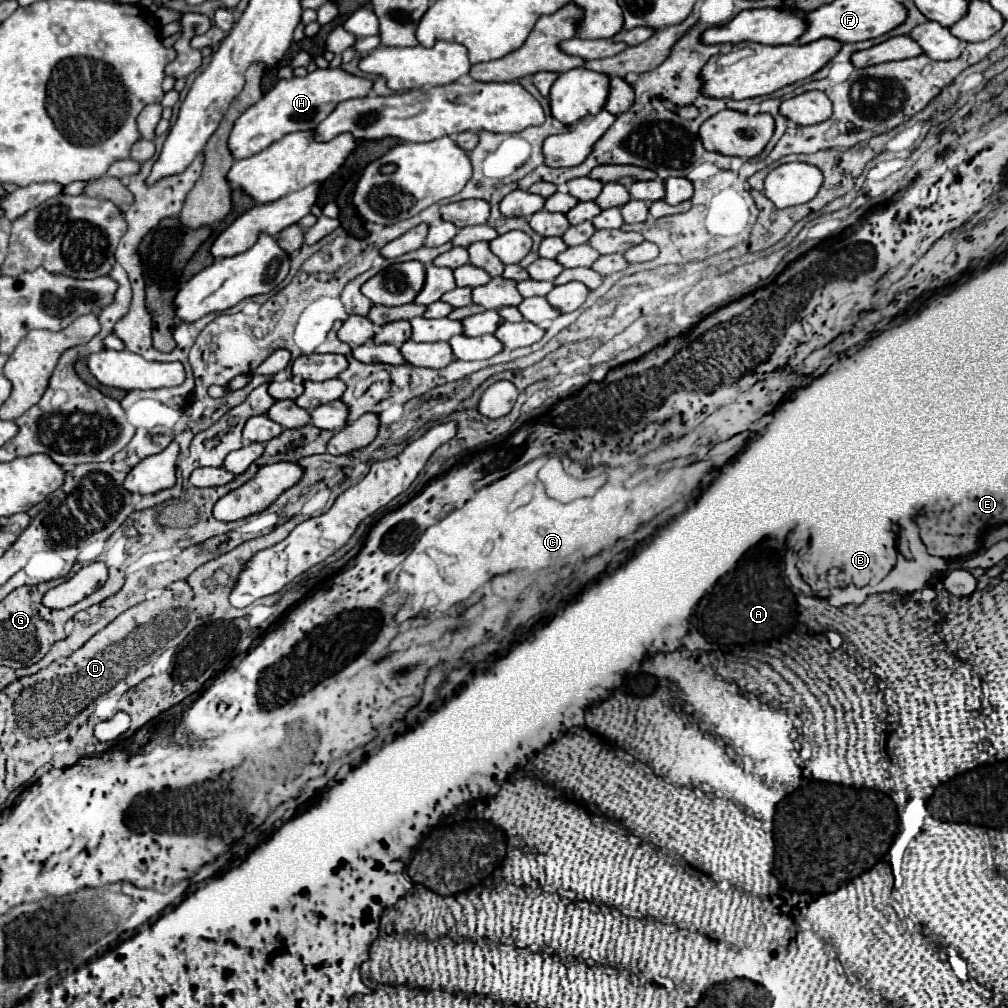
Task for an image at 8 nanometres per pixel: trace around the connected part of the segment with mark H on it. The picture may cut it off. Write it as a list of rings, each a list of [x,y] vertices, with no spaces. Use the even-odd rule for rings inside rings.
[[[317,68],[315,72],[309,72],[303,78],[295,76],[291,80],[279,80],[257,104],[253,104],[237,118],[229,136],[229,150],[235,160],[253,156],[263,148],[271,146],[273,142],[281,140],[281,136],[285,134],[317,128],[319,122],[323,122],[335,110],[337,104],[351,98],[363,98],[371,92],[371,88],[371,80],[353,76],[343,68]]]

